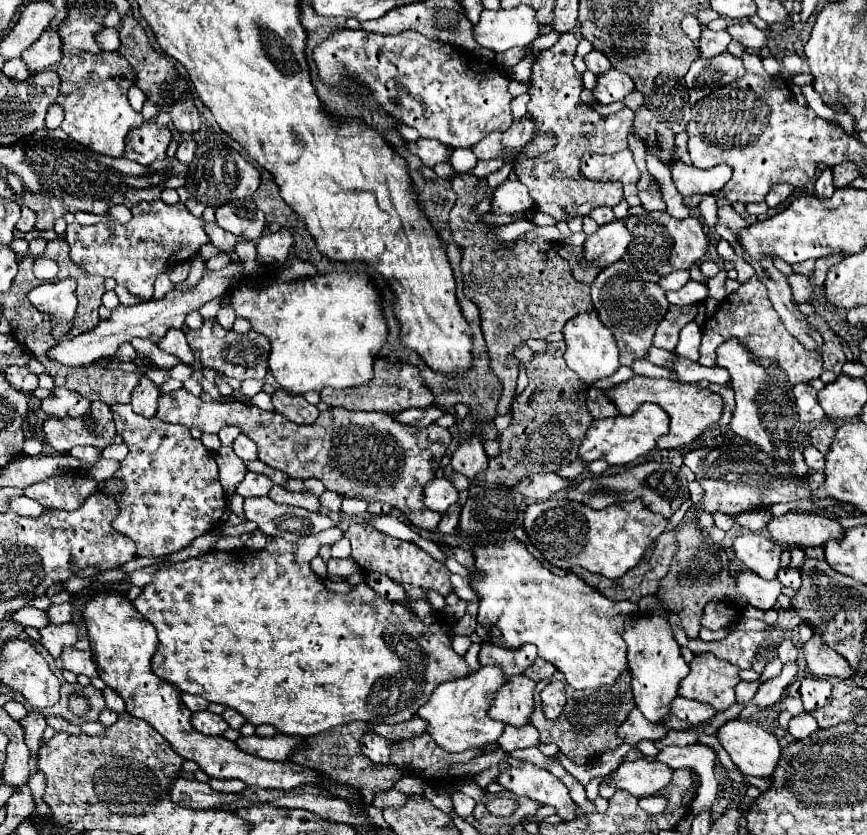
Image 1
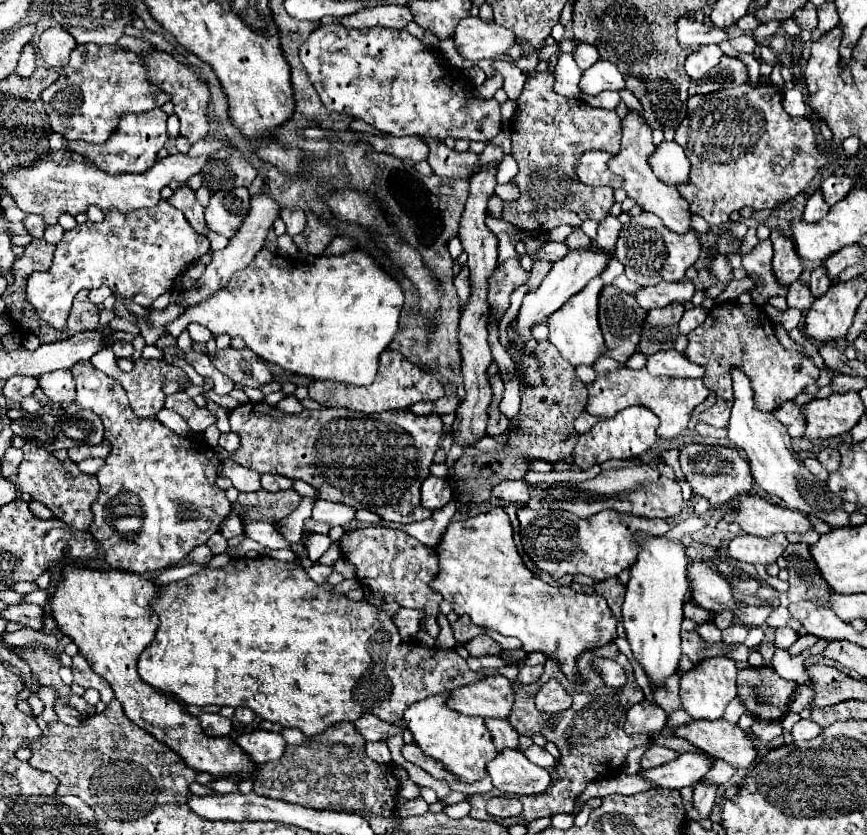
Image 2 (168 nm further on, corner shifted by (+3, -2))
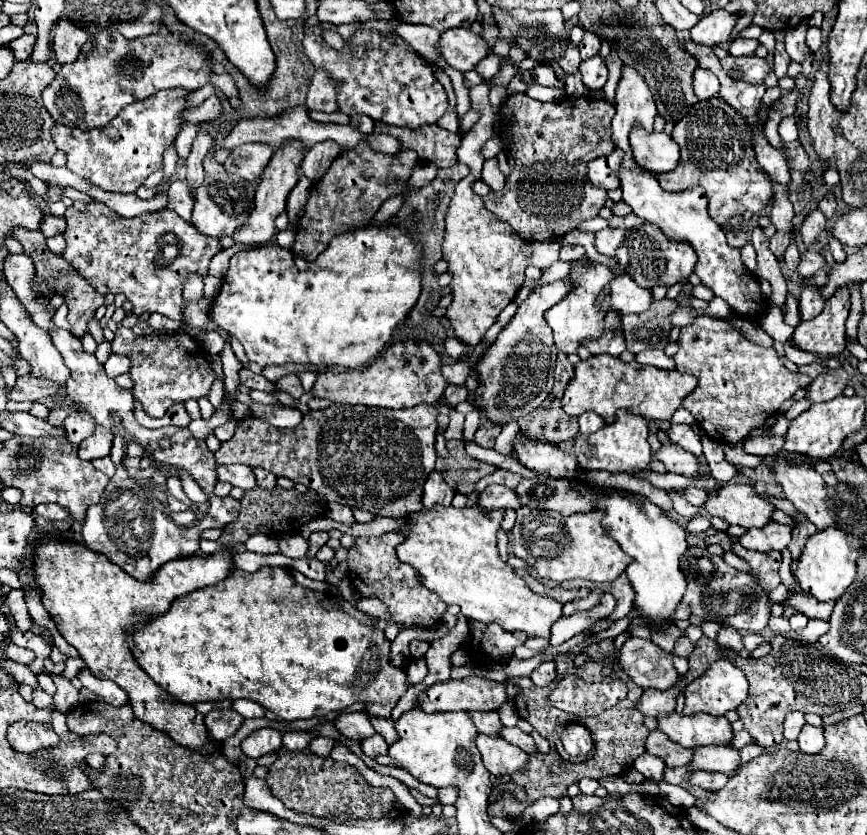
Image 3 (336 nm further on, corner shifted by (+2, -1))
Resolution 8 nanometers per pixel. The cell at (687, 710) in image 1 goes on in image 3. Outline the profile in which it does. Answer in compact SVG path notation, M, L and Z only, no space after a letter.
M635 636L621 646L621 666L643 690L669 690L679 678L673 666L673 654L661 650L651 640Z

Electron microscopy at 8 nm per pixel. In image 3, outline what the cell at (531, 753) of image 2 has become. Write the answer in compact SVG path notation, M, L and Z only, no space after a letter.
M515 726L515 728L503 728L501 738L503 738L503 740L507 740L507 742L511 742L513 746L521 748L521 750L523 750L523 752L527 752L527 754L535 754L535 752L537 752L537 746L535 746L533 738L531 738L529 734L521 732L517 726Z

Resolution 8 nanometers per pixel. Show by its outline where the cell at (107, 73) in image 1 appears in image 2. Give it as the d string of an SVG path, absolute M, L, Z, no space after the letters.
M78 45L70 63L62 69L58 81L42 91L44 109L50 117L50 125L56 133L66 139L82 139L86 143L104 143L114 129L118 127L118 119L124 113L144 113L170 101L170 95L152 85L146 77L146 67L140 55L132 51L124 51L120 45Z

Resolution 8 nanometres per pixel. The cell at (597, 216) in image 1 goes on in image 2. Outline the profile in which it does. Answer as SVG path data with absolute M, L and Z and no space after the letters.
M612 215L604 217L600 221L600 229L598 229L598 235L594 239L596 245L606 249L606 251L610 251L610 253L614 253L614 245L616 245L620 229L622 229L622 223L616 217L612 217Z

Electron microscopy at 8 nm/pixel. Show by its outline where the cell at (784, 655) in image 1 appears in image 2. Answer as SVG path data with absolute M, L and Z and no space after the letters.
M778 627L776 633L774 633L774 645L776 645L778 649L788 649L796 639L798 639L798 635L796 635L796 631L790 629L790 627Z

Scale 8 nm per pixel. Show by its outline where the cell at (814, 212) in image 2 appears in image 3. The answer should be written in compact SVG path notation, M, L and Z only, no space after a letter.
M819 208L811 210L811 212L807 214L807 218L805 218L803 226L801 226L803 242L805 242L805 244L815 242L815 240L817 240L817 236L825 230L825 226L827 226L827 218L823 216L823 212L821 212Z

